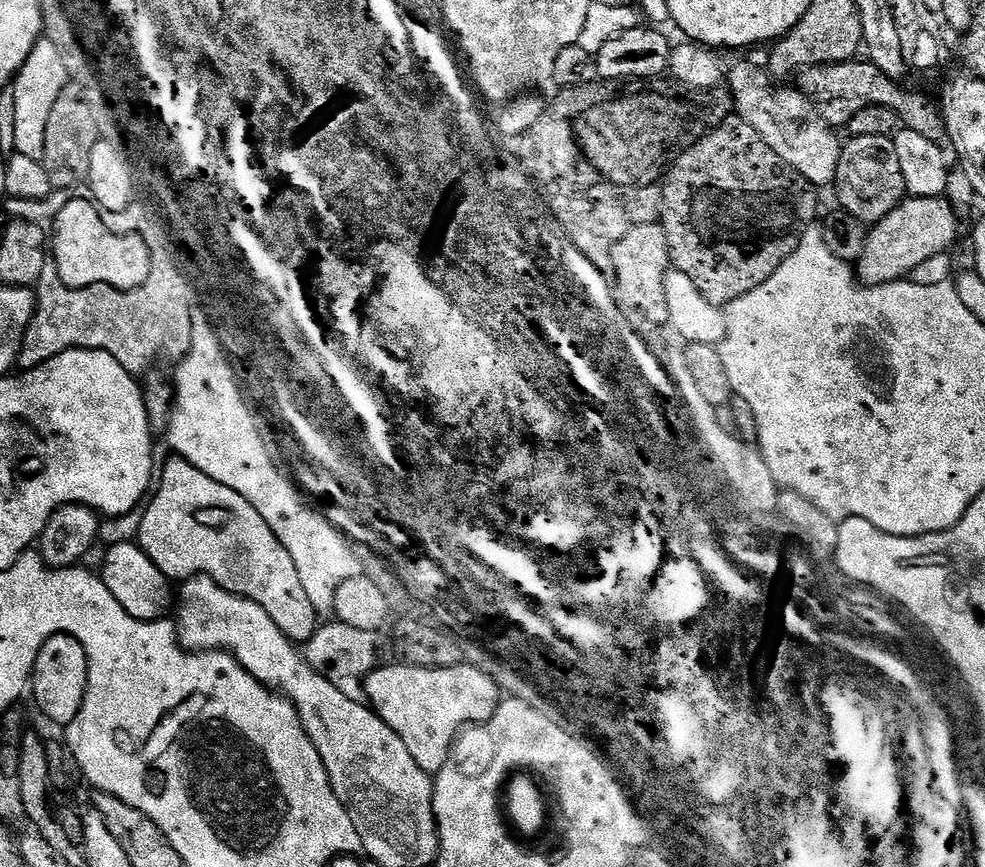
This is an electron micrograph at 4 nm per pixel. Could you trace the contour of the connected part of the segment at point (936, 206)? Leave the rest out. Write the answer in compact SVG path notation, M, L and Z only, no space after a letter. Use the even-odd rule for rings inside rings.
M944 196L904 199L886 218L871 225L868 241L858 258L858 276L865 285L892 284L911 277L922 262L951 249L960 232L960 220L952 204Z

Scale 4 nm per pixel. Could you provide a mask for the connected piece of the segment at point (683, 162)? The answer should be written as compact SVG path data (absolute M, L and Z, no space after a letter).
M739 118L728 120L725 124L718 125L717 128L715 125L697 144L691 144L685 152L681 152L680 156L667 169L662 187L664 190L662 227L668 235L668 247L672 250L671 263L674 265L675 271L686 274L695 281L700 292L707 297L710 303L721 306L726 306L730 302L742 298L742 294L750 294L750 290L762 286L762 282L766 282L770 278L770 274L774 274L774 270L778 270L778 266L782 266L782 262L786 262L786 258L790 258L790 254L794 254L794 250L798 250L806 230L817 223L816 211L820 208L820 200L816 197L819 196L816 187L794 166L790 166L778 154L774 154L774 150L770 150L770 146L766 142L766 138L762 138L762 134L758 134L758 130L754 130L754 126L750 126Z

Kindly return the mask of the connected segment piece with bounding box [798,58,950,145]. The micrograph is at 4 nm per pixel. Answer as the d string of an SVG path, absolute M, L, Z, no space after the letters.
M853 58L841 64L817 64L804 69L798 76L798 87L817 108L820 109L825 120L833 126L846 126L858 114L858 110L866 110L870 106L882 105L883 108L894 110L899 123L905 128L912 128L924 138L930 138L930 142L943 145L944 139L949 139L950 125L944 118L943 111L935 99L931 100L924 92L911 92L898 80L891 80L878 66L869 63L864 58Z

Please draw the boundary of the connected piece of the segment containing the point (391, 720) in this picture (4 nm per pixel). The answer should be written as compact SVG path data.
M395 663L388 664L385 668L383 666L373 668L370 675L364 677L362 681L363 695L368 695L366 697L367 703L373 712L379 714L382 722L386 722L386 726L390 726L390 730L394 730L394 734L398 734L398 738L402 738L402 742L406 742L406 750L410 750L410 755L413 756L414 762L418 762L418 766L422 766L422 770L426 770L429 774L438 773L444 768L445 762L453 755L453 745L456 742L457 736L461 733L461 729L469 725L487 725L502 701L502 693L500 694L499 686L482 669L472 668L473 665L471 663L459 664L453 668L414 668L411 664Z

